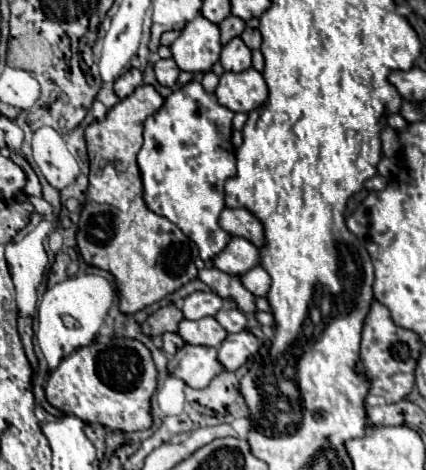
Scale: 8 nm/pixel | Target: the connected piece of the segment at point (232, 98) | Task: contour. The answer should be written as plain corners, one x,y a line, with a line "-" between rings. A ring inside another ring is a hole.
250,67
242,73
224,73
216,87
216,97
230,111
248,113
268,99
268,87
264,77

